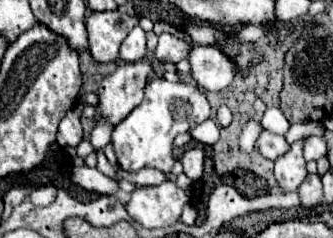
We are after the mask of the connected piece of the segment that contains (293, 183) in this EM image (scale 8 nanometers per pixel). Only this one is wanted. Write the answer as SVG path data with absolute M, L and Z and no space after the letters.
M301 141L293 143L291 149L275 161L275 179L283 193L297 191L307 175L305 159L301 155Z

